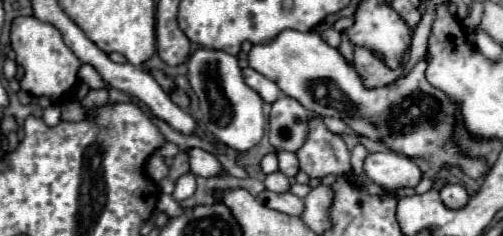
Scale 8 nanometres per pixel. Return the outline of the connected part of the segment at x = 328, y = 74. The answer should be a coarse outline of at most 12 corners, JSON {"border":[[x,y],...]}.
{"border":[[315,31],[253,45],[249,67],[321,117],[433,171],[487,173],[453,141],[429,53],[367,89]]}

